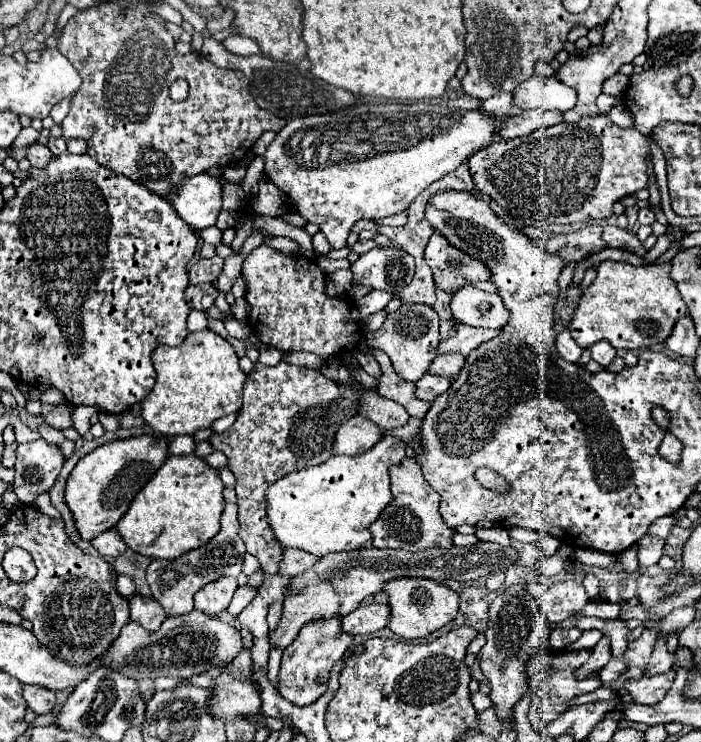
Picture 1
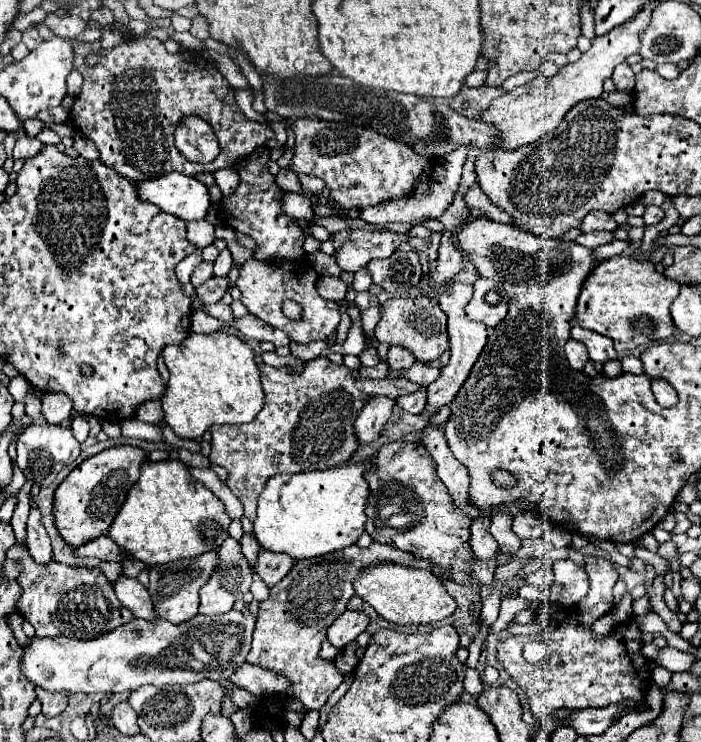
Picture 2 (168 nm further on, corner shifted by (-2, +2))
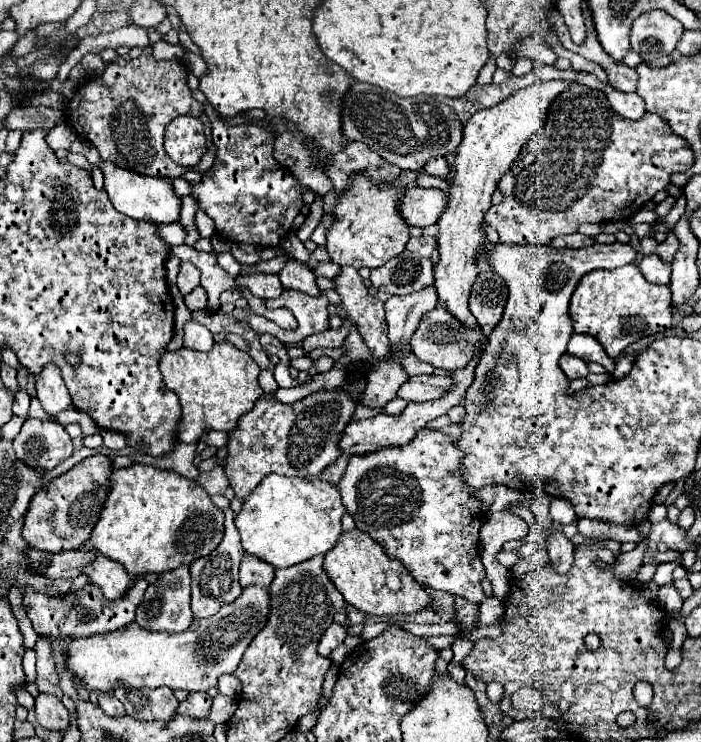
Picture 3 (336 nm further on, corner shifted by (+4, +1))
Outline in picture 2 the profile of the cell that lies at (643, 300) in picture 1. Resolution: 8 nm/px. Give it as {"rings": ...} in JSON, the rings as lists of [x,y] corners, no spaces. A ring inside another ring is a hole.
{"rings":[[[670,200],[662,204],[662,210],[664,210],[662,222],[645,226],[640,248],[641,253],[645,255],[645,260],[642,261],[638,256],[632,255],[630,258],[614,256],[600,262],[586,278],[576,304],[578,324],[586,330],[612,338],[614,348],[618,352],[628,352],[648,342],[662,342],[674,334],[670,304],[676,300],[680,292],[680,284],[672,278],[666,278],[662,272],[658,272],[652,264],[651,255],[659,248],[657,239],[662,230],[674,226],[680,216]]]}

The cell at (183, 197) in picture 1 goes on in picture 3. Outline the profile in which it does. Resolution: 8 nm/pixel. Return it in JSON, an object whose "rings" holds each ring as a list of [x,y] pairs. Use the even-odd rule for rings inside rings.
{"rings":[[[82,137],[72,143],[70,151],[76,151],[76,153],[84,155],[90,165],[98,167],[104,173],[104,191],[110,195],[110,201],[112,201],[112,205],[116,207],[118,213],[128,215],[132,219],[152,221],[152,223],[176,223],[178,221],[180,197],[172,191],[172,185],[168,183],[168,179],[140,175],[140,173],[134,173],[130,169],[118,167],[118,165],[114,165],[110,161],[102,161],[102,157],[94,149],[94,145],[90,145],[90,141],[86,141]]]}

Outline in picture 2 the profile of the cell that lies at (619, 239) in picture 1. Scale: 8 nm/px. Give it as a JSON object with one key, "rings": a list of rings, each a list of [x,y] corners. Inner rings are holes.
{"rings":[[[600,230],[600,232],[590,232],[590,234],[580,234],[574,242],[580,244],[580,246],[586,246],[590,250],[594,250],[596,246],[602,246],[602,244],[608,244],[614,240],[614,232],[606,232],[606,230]]]}

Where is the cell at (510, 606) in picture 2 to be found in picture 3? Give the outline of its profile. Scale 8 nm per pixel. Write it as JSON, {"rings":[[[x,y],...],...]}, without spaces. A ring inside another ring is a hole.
{"rings":[[[456,639],[456,641],[452,643],[452,651],[454,651],[452,661],[454,661],[454,663],[462,663],[462,657],[466,657],[466,655],[470,653],[472,645],[474,645],[472,641],[466,641],[466,639]]]}

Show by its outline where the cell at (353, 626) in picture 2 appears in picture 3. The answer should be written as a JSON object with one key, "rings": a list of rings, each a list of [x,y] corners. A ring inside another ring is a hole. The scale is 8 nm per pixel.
{"rings":[[[332,623],[332,625],[324,631],[324,635],[322,635],[322,639],[320,639],[318,653],[320,653],[322,657],[330,657],[330,651],[334,651],[338,645],[342,645],[342,643],[344,643],[344,637],[346,637],[346,629],[344,629],[342,625],[338,625],[338,623]]]}

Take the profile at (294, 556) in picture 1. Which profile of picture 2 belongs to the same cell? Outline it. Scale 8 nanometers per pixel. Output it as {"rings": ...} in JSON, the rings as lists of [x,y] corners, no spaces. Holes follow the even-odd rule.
{"rings":[[[260,552],[258,554],[258,562],[256,562],[256,572],[260,574],[260,578],[268,584],[274,586],[278,584],[292,568],[294,568],[296,560],[292,560],[290,556],[284,556],[282,552]]]}

